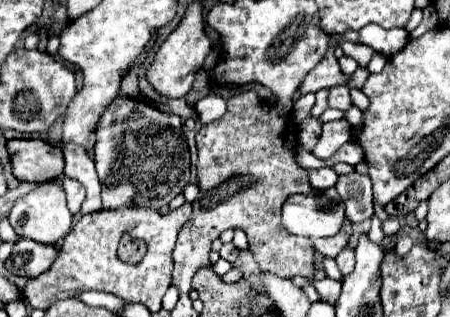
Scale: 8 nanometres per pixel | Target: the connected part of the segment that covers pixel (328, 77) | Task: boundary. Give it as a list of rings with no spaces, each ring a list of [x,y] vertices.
[[[331,41],[331,45],[329,45],[329,51],[327,51],[327,59],[323,59],[307,77],[305,77],[305,81],[303,81],[303,85],[301,87],[305,87],[305,89],[301,89],[301,93],[309,93],[309,91],[319,91],[321,87],[333,87],[333,85],[343,85],[343,83],[347,83],[347,75],[343,75],[341,71],[337,71],[339,69],[339,65],[337,65],[337,59],[335,59],[335,55],[333,55],[333,51],[335,51],[335,41]]]

